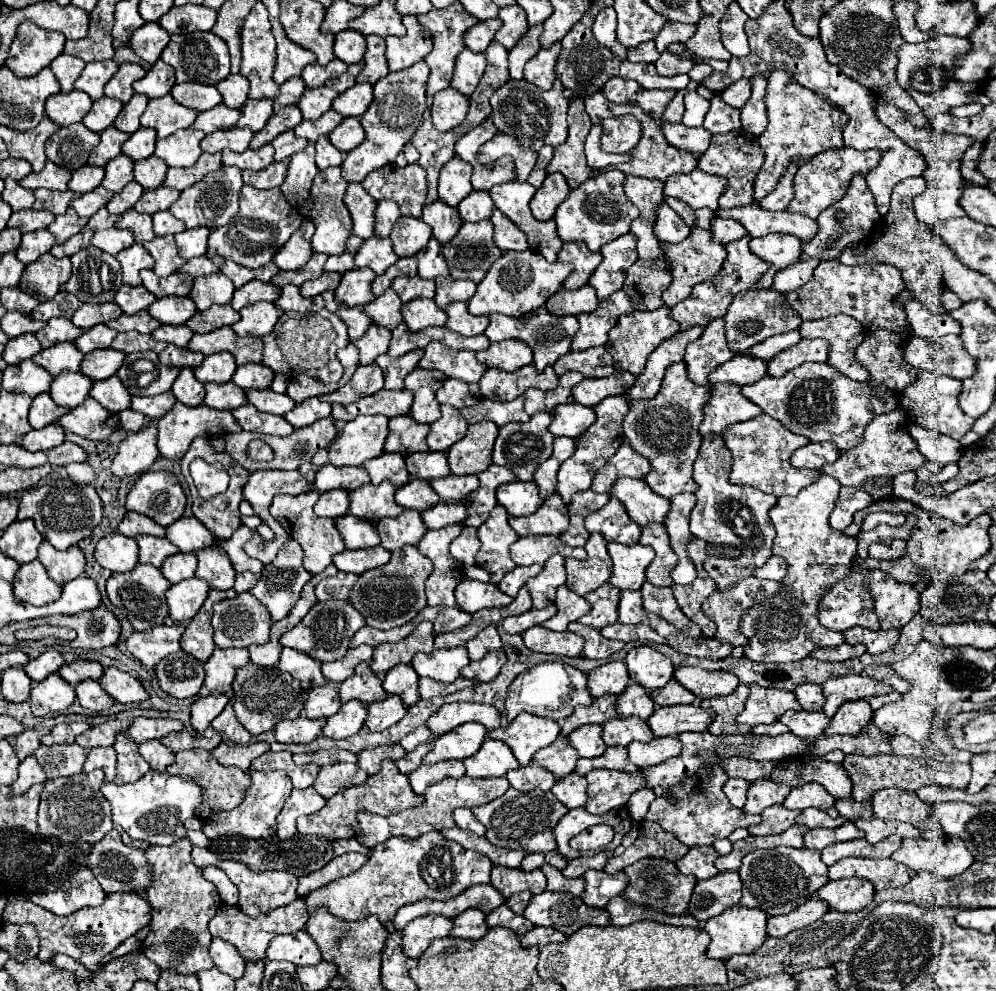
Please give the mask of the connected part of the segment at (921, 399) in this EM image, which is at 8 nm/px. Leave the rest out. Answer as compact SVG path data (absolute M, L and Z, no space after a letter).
M919 372L917 380L905 388L905 392L899 394L899 406L909 414L913 422L919 426L941 432L953 438L963 438L971 428L973 428L973 418L965 416L957 404L957 396L961 392L961 382L949 376L939 376L933 372Z

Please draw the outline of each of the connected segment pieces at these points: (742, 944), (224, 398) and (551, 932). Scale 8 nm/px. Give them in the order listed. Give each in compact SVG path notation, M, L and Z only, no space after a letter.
M741 904L713 916L705 922L703 930L711 936L707 948L709 958L729 960L735 954L753 954L767 940L767 916L761 910L751 910Z
M233 382L225 384L205 384L205 404L215 410L235 410L247 404L245 390L237 388Z
M535 926L531 932L527 932L523 938L521 938L521 944L525 948L529 946L547 946L547 944L553 944L553 942L565 942L567 936L561 932L561 930L555 930L555 928L541 928L541 926Z

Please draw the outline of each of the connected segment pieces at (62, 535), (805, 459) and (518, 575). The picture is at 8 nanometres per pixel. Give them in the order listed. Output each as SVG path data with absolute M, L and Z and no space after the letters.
M57 480L29 490L21 498L17 520L31 518L37 530L51 546L55 546L57 550L67 550L69 546L75 546L79 540L87 538L93 532L93 528L101 522L101 516L103 516L103 502L93 486L75 484L71 480Z
M813 444L797 448L791 454L791 466L795 468L809 468L809 470L821 470L825 464L831 464L839 458L839 450L833 448L833 444Z
M533 564L533 566L517 566L515 570L511 570L509 574L505 574L505 578L499 582L499 588L509 594L509 596L517 596L519 588L533 576L537 576L543 570L541 564Z

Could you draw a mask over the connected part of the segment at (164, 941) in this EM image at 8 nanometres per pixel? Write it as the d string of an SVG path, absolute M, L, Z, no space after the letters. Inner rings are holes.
M185 838L171 846L157 846L151 844L145 850L149 864L153 866L153 884L145 898L151 902L151 932L143 940L141 950L143 954L153 960L161 970L171 970L175 974L197 974L201 970L211 970L213 960L209 956L211 934L209 934L209 920L215 916L221 898L217 888L207 882L199 868L191 860L193 844Z

